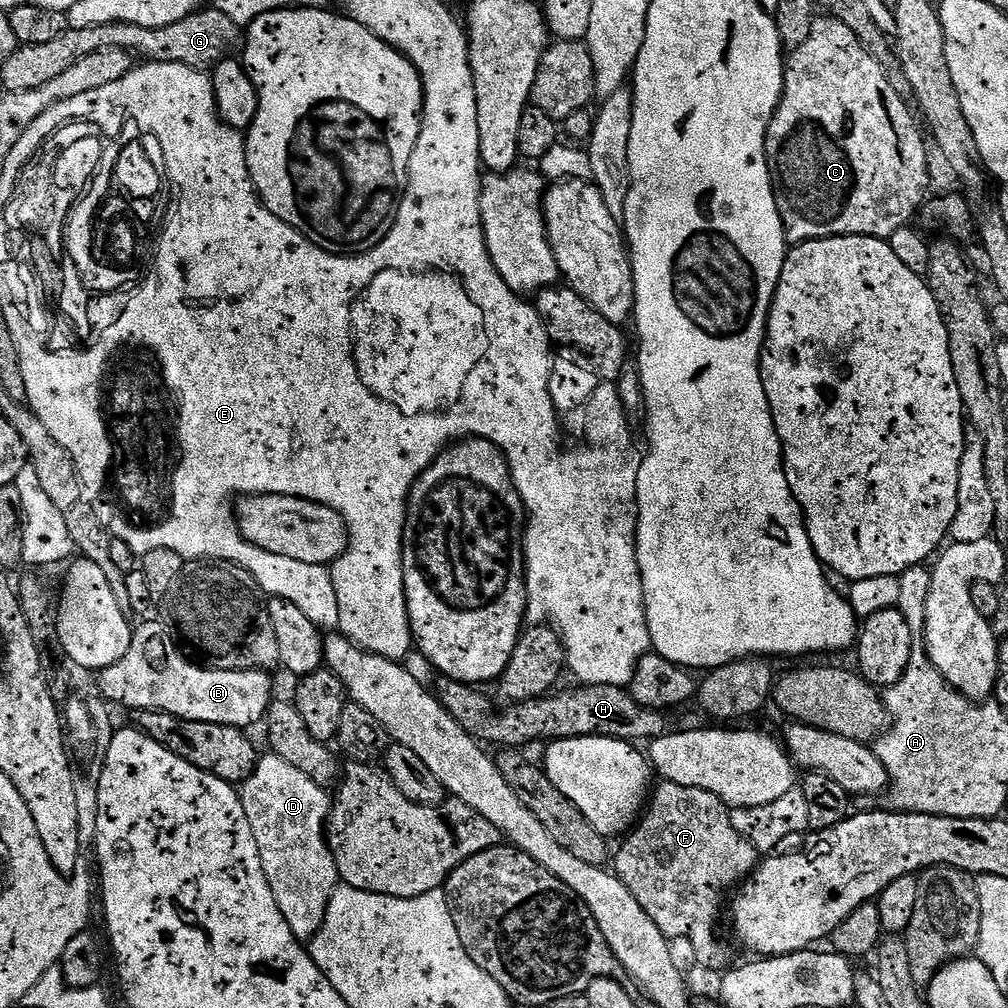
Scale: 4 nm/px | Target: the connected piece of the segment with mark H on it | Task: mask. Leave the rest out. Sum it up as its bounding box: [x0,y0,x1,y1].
[434,676,670,750]

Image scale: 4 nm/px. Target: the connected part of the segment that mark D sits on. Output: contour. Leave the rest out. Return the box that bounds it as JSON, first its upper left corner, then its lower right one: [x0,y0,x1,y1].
[238,754,340,941]

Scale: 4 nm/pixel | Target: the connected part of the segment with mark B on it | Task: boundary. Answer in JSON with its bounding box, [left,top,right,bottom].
[98,620,274,730]

